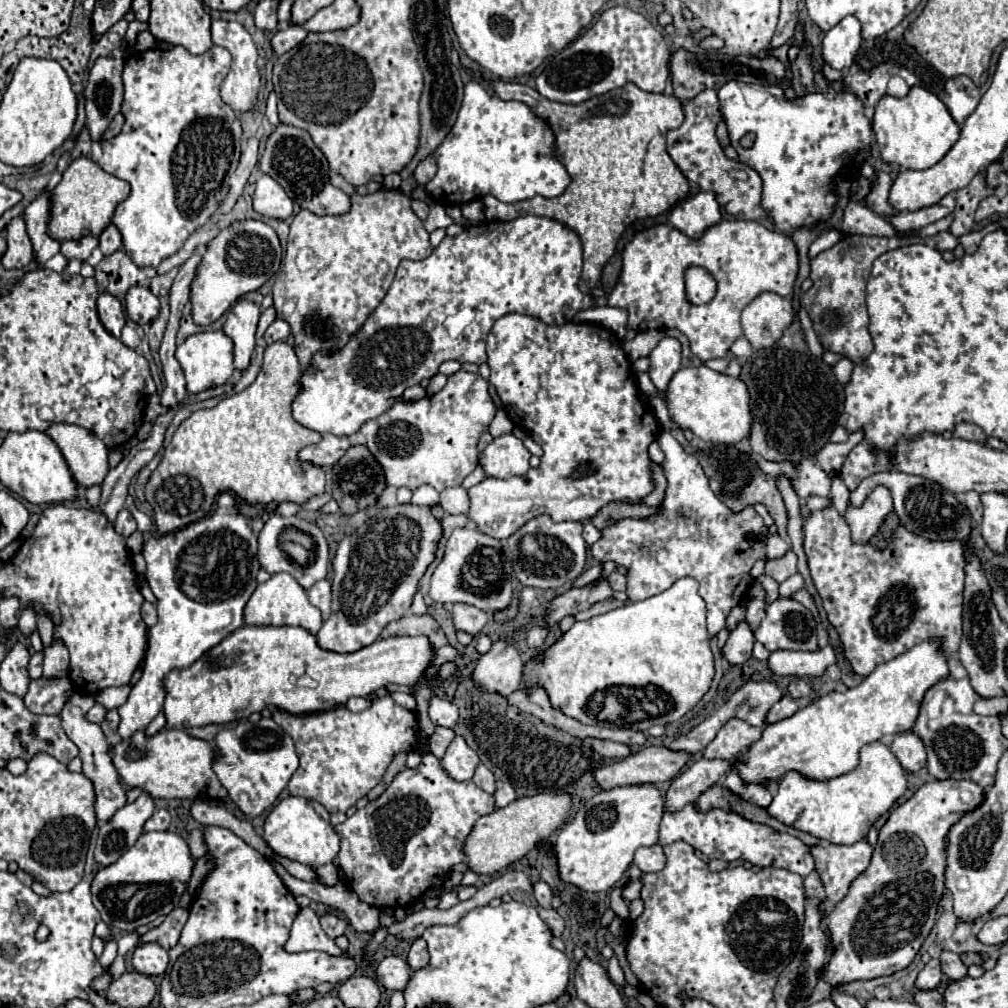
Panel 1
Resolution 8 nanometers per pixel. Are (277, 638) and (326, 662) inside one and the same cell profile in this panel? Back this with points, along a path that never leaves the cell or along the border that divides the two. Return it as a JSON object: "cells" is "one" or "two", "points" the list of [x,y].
{"cells":"one","points":[[302,650]]}

